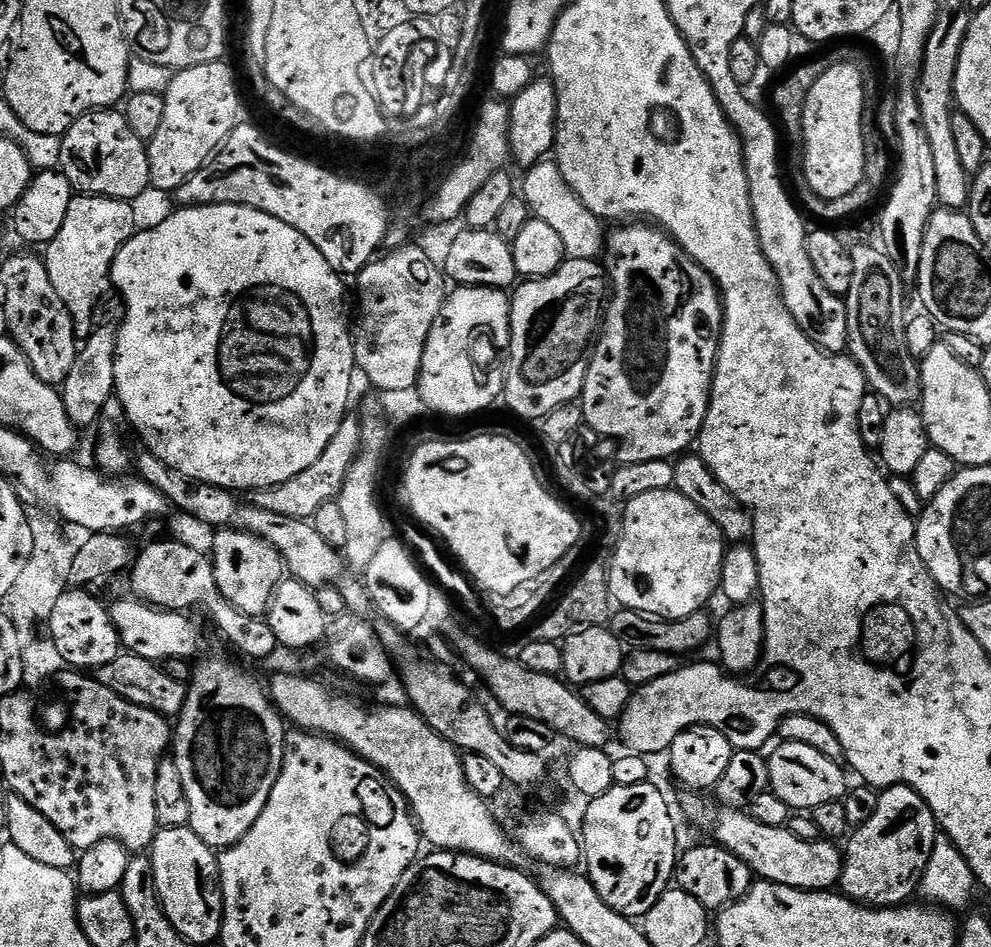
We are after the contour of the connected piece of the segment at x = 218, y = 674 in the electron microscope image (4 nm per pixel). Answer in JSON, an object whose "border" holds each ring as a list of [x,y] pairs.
{"border":[[[212,656],[209,660],[204,660],[200,665],[197,666],[196,664],[191,669],[188,697],[174,724],[174,752],[176,748],[174,759],[178,766],[178,774],[182,774],[182,786],[186,786],[186,798],[190,802],[190,822],[188,827],[191,828],[194,834],[198,834],[198,838],[202,838],[202,842],[206,842],[208,848],[213,850],[233,848],[248,833],[250,826],[254,826],[254,822],[258,822],[258,814],[262,814],[262,810],[270,798],[270,790],[274,790],[284,765],[285,735],[286,721],[280,715],[276,705],[273,704],[272,697],[266,691],[265,685],[263,688],[254,677],[243,676],[238,665],[231,664],[224,656]]]}

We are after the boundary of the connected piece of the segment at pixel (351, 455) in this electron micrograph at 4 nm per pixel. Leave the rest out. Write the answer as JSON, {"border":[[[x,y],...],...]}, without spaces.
{"border":[[[349,414],[344,417],[344,421],[338,426],[338,434],[330,438],[330,446],[326,446],[322,458],[318,458],[318,462],[314,462],[310,470],[302,470],[298,478],[290,478],[290,482],[282,482],[282,486],[277,488],[263,488],[251,493],[250,503],[262,510],[270,510],[273,514],[282,514],[282,518],[306,521],[311,521],[312,516],[322,510],[322,506],[333,503],[346,482],[348,472],[356,461],[356,455],[360,453],[361,421],[355,420],[354,416]]]}

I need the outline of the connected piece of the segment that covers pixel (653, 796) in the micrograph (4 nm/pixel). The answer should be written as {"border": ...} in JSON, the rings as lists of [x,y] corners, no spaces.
{"border":[[[649,782],[638,786],[613,784],[606,794],[588,800],[582,827],[582,864],[588,881],[598,890],[598,898],[618,914],[629,918],[642,918],[662,898],[674,880],[678,847],[676,848],[676,824],[668,809],[668,800]]]}

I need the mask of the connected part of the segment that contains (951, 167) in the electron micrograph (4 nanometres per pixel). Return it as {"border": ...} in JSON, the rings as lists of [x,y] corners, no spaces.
{"border":[[[941,11],[936,17],[936,25],[930,34],[924,51],[924,63],[920,66],[916,93],[918,106],[922,110],[922,126],[926,126],[926,138],[930,141],[930,150],[934,157],[934,186],[936,202],[940,208],[964,210],[968,207],[968,195],[972,192],[970,174],[962,166],[958,155],[958,146],[954,142],[954,93],[956,91],[956,71],[958,54],[962,54],[962,42],[966,42],[968,22],[967,11]]]}

